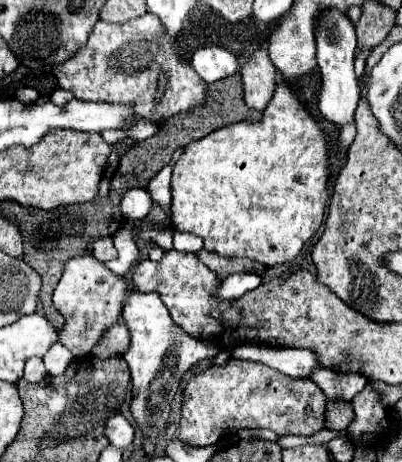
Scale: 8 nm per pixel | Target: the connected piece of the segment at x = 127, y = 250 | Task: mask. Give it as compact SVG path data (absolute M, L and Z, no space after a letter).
M121 229L114 235L114 243L118 249L118 257L112 261L104 261L104 267L112 269L114 275L124 277L124 271L130 271L134 263L138 261L138 247L136 247L135 236L131 231Z

